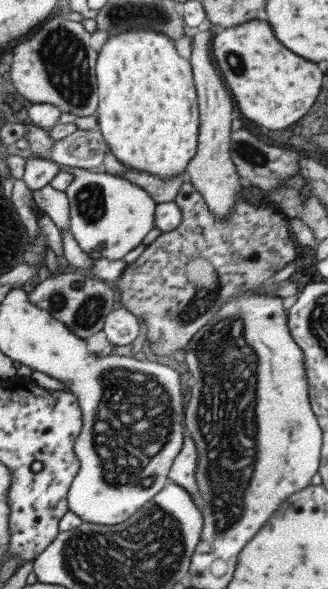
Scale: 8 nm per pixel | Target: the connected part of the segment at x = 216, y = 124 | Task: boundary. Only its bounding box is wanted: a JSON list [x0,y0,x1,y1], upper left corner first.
[185,30,242,217]

